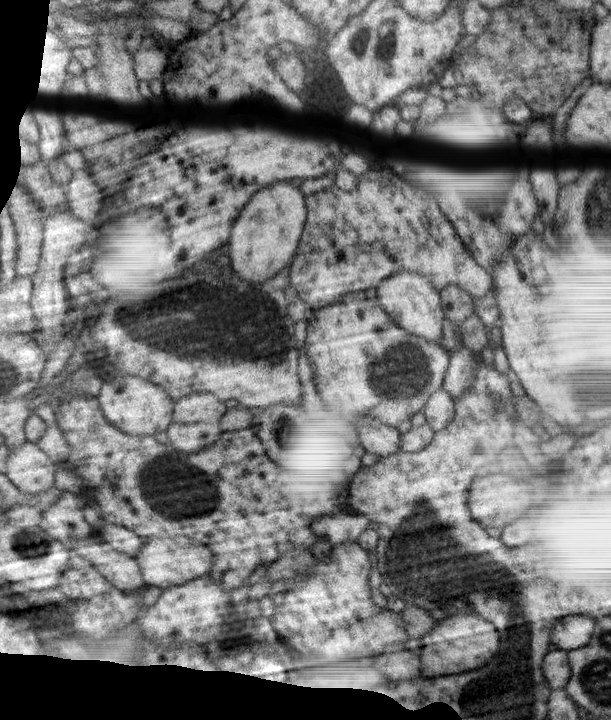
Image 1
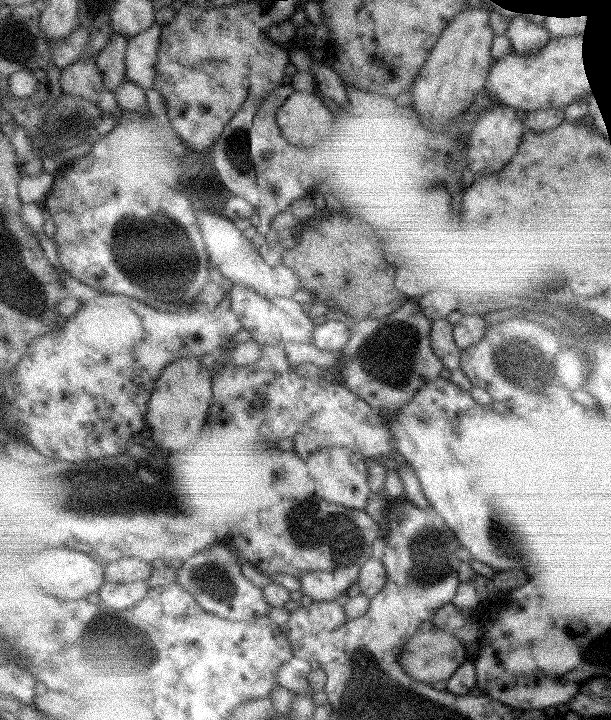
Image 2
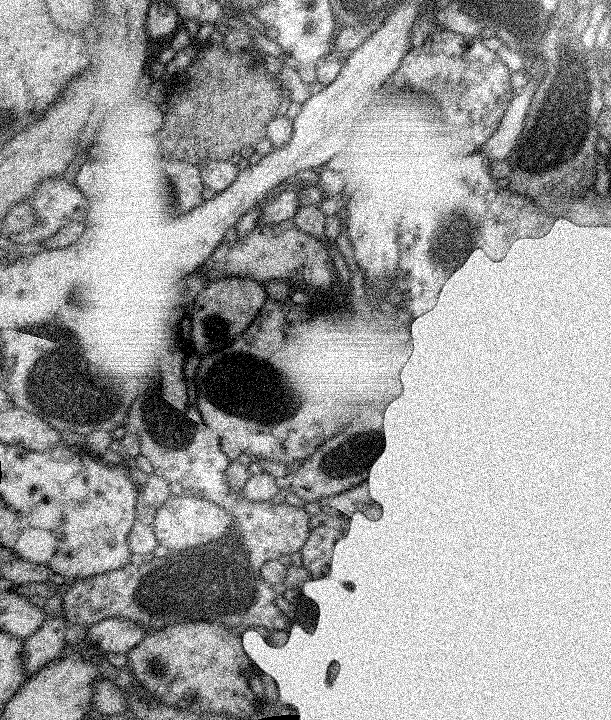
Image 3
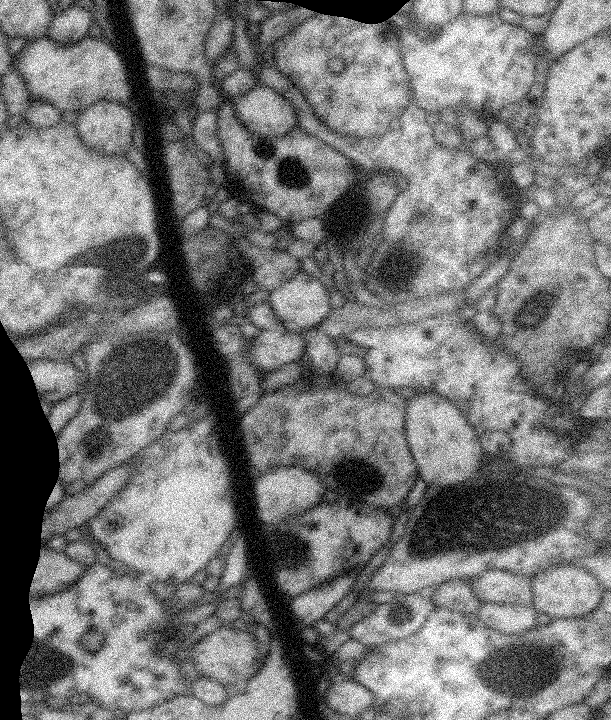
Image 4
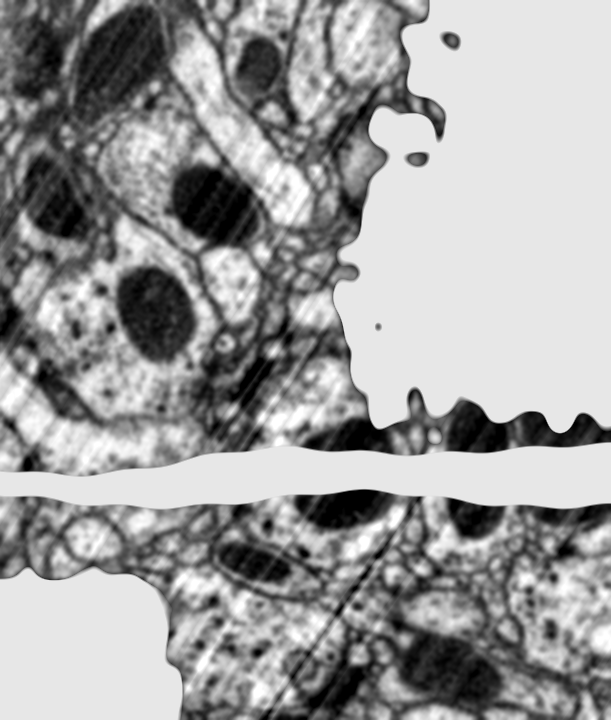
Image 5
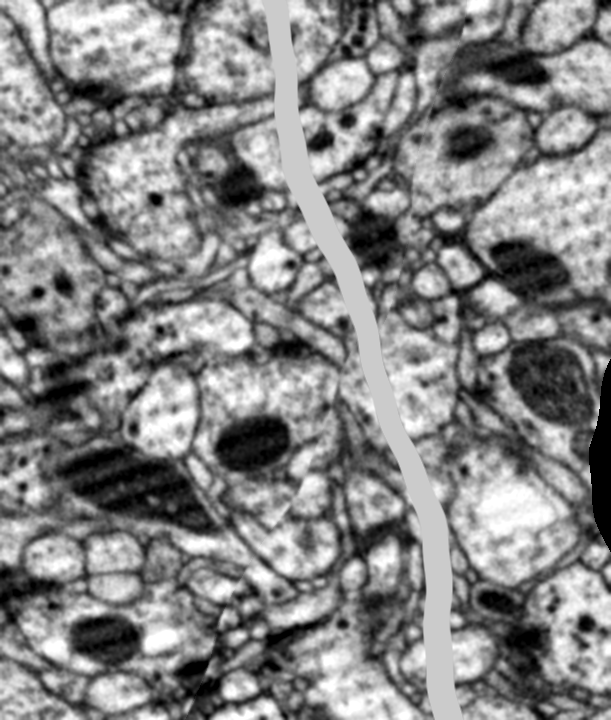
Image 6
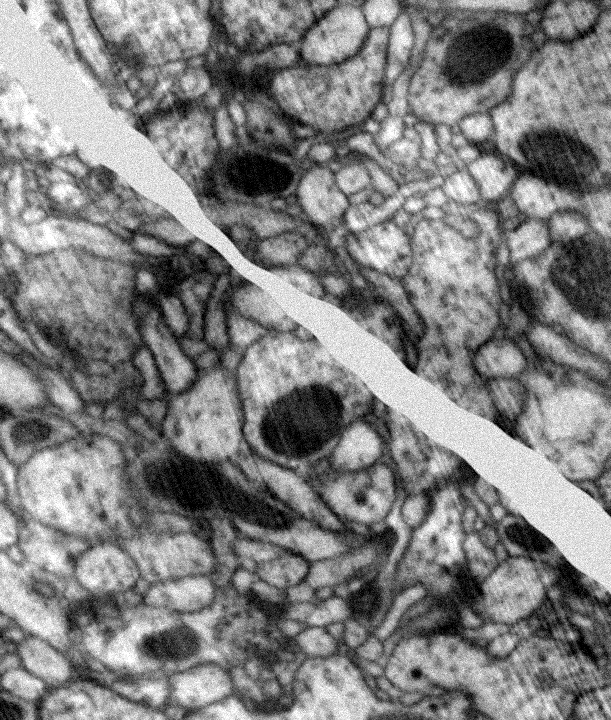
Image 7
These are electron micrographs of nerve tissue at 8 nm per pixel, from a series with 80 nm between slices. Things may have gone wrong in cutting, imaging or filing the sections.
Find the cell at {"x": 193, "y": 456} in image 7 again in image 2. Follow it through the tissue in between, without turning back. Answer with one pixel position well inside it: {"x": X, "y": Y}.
{"x": 180, "y": 404}

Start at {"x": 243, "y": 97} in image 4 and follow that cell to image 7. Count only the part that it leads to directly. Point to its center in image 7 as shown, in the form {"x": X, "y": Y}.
{"x": 341, "y": 35}

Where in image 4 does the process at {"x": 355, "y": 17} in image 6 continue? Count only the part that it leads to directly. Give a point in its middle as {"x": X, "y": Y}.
{"x": 442, "y": 231}

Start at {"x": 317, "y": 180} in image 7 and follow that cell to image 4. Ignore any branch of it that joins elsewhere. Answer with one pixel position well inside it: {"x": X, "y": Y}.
{"x": 300, "y": 304}

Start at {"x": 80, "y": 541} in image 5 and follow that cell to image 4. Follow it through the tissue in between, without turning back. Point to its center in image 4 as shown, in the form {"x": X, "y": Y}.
{"x": 566, "y": 592}

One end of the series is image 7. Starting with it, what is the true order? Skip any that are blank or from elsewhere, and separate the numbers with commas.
7, 6, 4, 1, 2, 3, 5

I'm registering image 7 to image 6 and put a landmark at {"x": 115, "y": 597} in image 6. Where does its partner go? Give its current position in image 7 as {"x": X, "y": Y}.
{"x": 177, "y": 597}

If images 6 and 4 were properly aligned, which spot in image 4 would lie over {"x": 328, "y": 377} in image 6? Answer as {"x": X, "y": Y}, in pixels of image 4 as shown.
{"x": 281, "y": 413}

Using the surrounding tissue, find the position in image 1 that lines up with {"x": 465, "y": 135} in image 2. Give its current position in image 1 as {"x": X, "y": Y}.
{"x": 587, "y": 46}

